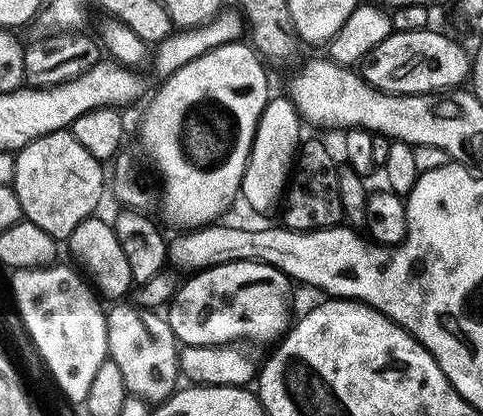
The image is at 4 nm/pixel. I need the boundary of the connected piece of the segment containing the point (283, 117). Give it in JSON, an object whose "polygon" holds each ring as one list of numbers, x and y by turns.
{"polygon":[[270,98,253,142,253,152,249,158,245,183,241,186,243,199,249,202,249,207,255,214,269,215,280,203,282,206,298,154,303,146,301,127,303,128,303,120,292,98]]}

